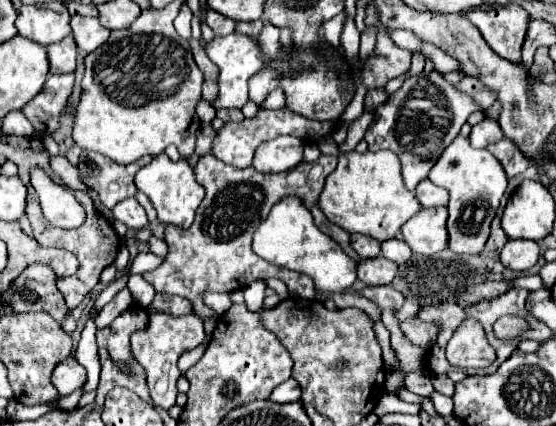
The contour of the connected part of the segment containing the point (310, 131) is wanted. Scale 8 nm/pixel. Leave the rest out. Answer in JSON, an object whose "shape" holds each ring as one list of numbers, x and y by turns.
{"shape":[[286,107,278,110,260,108,254,118,244,118,242,122,226,122,218,130,218,134,212,142,212,156,234,166,234,168,246,168,246,166,252,166,252,154,254,154,256,146,264,140,276,138,280,134,290,134,290,136,298,136,302,140,306,138,306,142,316,142,322,136,330,134,332,128,334,126,328,122,308,120,308,118,304,118,304,116,300,116]]}

